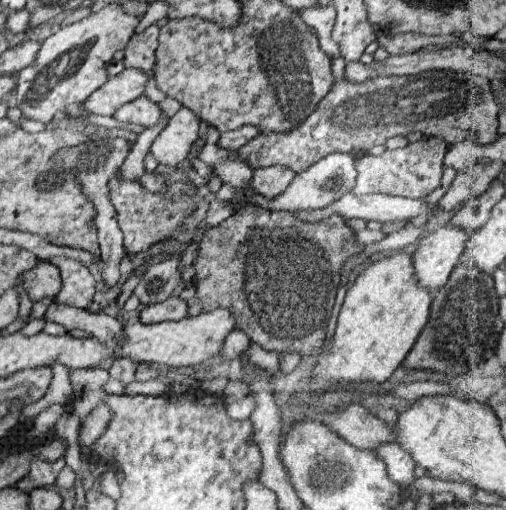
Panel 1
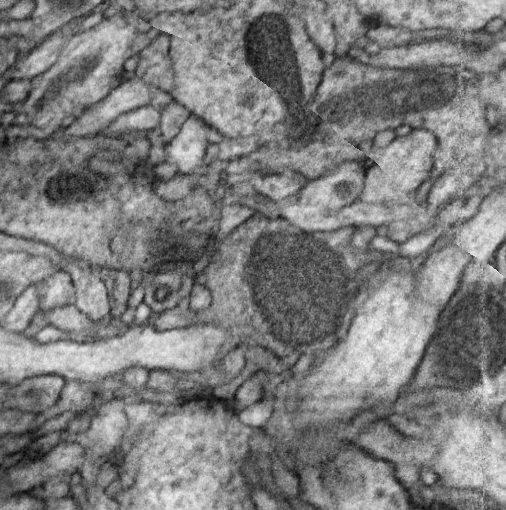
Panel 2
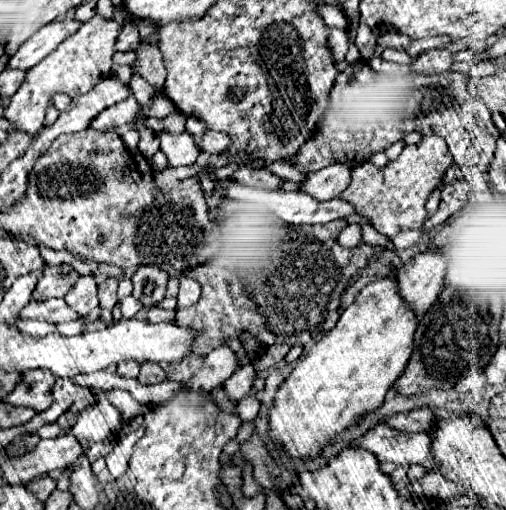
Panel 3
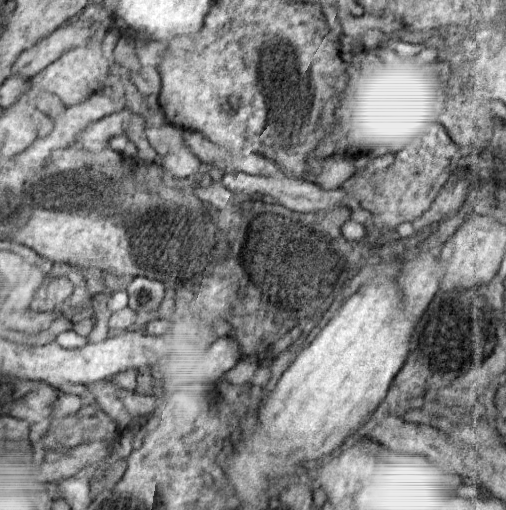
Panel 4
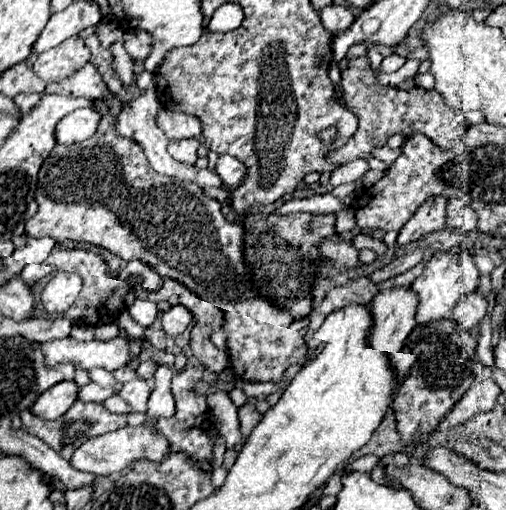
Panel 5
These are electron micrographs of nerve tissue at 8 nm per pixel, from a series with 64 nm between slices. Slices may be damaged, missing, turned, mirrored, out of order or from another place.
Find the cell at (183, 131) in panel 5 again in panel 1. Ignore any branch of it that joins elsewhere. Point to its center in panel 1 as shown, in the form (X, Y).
(237, 139)

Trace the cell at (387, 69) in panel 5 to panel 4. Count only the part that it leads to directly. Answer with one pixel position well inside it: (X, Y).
(405, 50)

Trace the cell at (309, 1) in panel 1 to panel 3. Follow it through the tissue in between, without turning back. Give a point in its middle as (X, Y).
(332, 16)

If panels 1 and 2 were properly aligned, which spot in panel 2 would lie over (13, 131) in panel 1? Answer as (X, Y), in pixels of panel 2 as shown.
(24, 138)

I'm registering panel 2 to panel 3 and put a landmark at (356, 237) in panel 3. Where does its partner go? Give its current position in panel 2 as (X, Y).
(367, 244)

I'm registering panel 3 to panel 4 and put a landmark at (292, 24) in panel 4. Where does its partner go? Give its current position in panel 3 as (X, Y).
(296, 13)

